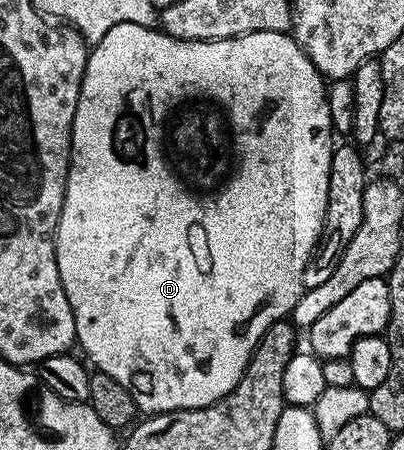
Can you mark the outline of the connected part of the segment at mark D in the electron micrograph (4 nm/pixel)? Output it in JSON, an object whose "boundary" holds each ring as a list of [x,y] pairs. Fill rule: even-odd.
{"boundary":[[[115,24],[103,40],[99,40],[89,50],[89,59],[85,65],[85,75],[81,81],[79,104],[75,108],[75,120],[71,132],[71,152],[69,153],[69,175],[65,185],[65,199],[57,225],[57,243],[55,256],[59,264],[59,280],[63,284],[63,292],[67,292],[67,304],[71,304],[71,312],[75,316],[76,345],[81,346],[80,353],[98,371],[106,373],[117,380],[134,398],[134,404],[142,415],[166,414],[172,410],[194,410],[215,404],[223,396],[227,396],[239,384],[259,340],[271,328],[271,324],[288,319],[292,315],[295,304],[303,293],[303,272],[313,256],[321,233],[325,227],[327,212],[327,188],[331,172],[331,156],[335,149],[333,142],[333,118],[329,115],[329,98],[325,95],[326,79],[315,68],[315,64],[305,54],[305,49],[297,43],[292,33],[283,30],[256,30],[238,38],[220,38],[214,42],[188,42],[182,38],[172,38],[160,28],[150,28],[139,24]]]}

